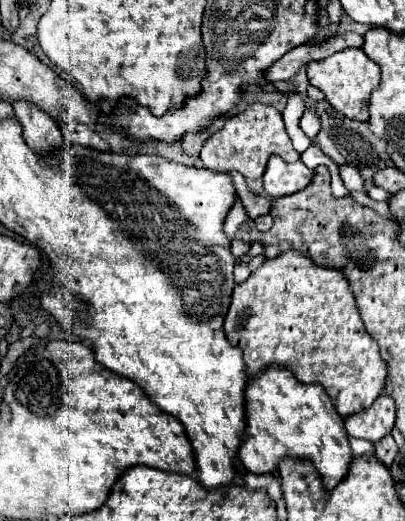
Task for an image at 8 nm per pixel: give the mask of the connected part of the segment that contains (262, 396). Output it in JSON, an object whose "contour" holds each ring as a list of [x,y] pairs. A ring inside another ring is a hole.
{"contour":[[[268,365],[260,373],[248,375],[248,383],[244,387],[244,397],[246,397],[246,427],[244,427],[242,443],[238,447],[238,457],[246,471],[252,471],[252,473],[276,471],[280,459],[290,455],[290,457],[310,459],[316,465],[316,469],[322,475],[324,485],[328,489],[336,487],[342,481],[342,477],[348,471],[348,463],[352,461],[352,451],[350,451],[346,429],[342,427],[344,419],[336,413],[336,409],[334,409],[330,397],[326,397],[326,391],[322,385],[298,383],[288,367]]]}

